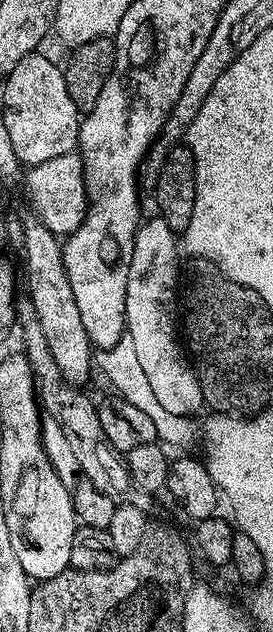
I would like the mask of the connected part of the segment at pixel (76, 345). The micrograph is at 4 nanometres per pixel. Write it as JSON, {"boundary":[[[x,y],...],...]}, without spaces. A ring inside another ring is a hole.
{"boundary":[[[31,221],[24,227],[24,271],[28,274],[26,298],[32,302],[38,325],[46,336],[46,345],[62,369],[62,377],[73,385],[84,385],[94,375],[94,344],[82,325],[82,313],[78,313],[78,301],[74,289],[70,289],[70,277],[66,277],[64,248],[61,240],[46,225]]]}

